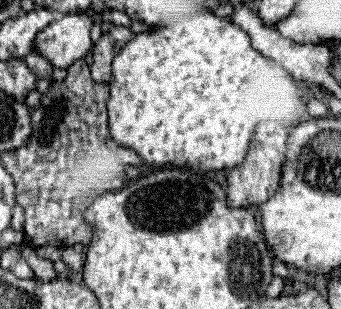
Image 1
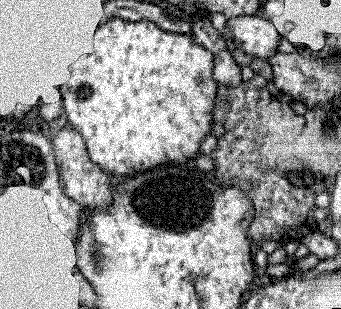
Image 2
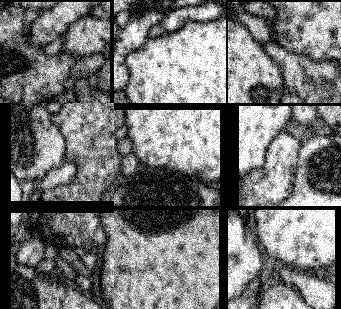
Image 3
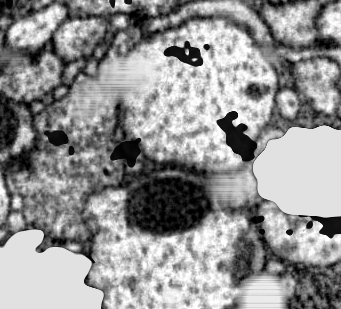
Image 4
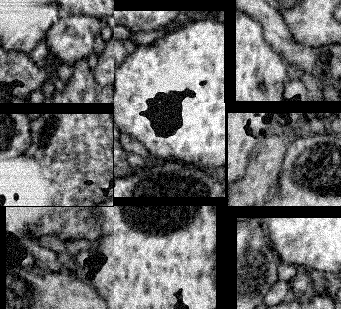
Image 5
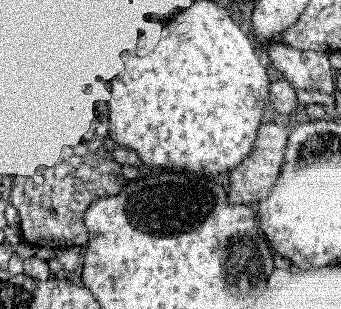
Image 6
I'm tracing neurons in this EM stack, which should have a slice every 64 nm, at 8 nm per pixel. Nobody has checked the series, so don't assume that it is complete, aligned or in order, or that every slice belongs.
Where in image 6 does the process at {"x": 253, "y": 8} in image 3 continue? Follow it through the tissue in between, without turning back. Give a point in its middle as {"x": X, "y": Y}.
{"x": 337, "y": 19}

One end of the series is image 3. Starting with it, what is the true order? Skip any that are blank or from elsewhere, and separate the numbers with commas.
3, 2, 4, 5, 1, 6

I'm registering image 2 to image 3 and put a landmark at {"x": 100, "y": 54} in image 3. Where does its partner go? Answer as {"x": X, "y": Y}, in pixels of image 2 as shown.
{"x": 236, "y": 52}

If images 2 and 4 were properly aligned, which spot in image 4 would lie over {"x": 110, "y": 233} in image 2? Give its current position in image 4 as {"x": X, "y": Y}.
{"x": 230, "y": 233}

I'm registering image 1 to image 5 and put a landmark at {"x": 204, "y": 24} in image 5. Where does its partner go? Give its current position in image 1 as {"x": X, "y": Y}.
{"x": 202, "y": 22}

